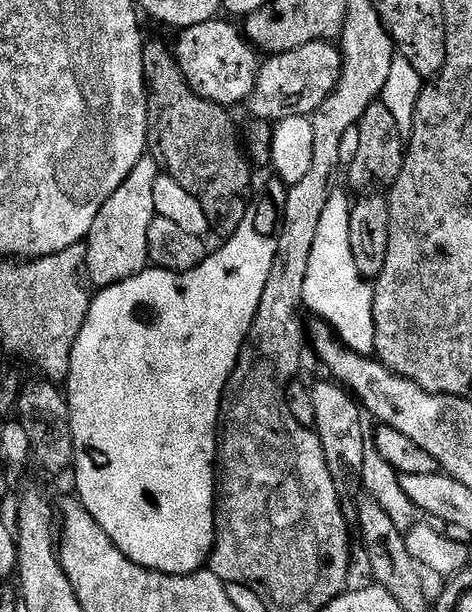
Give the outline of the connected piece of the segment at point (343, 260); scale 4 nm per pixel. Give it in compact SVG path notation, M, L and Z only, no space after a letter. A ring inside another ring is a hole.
M334 192L322 208L322 221L318 223L318 236L314 236L314 252L310 252L310 268L306 268L303 305L316 313L315 317L332 327L337 338L354 352L375 355L374 344L374 286L358 272L354 265L354 252L350 252L350 212L352 202L346 195Z

